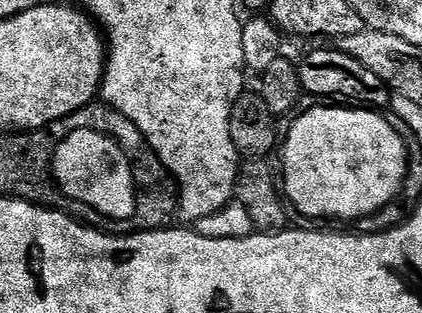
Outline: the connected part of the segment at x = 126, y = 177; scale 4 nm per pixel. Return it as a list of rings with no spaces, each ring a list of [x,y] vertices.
[[[91,128],[76,130],[56,148],[52,172],[67,199],[91,206],[97,215],[109,220],[131,220],[135,216],[138,195],[135,169],[124,148],[112,137]]]

